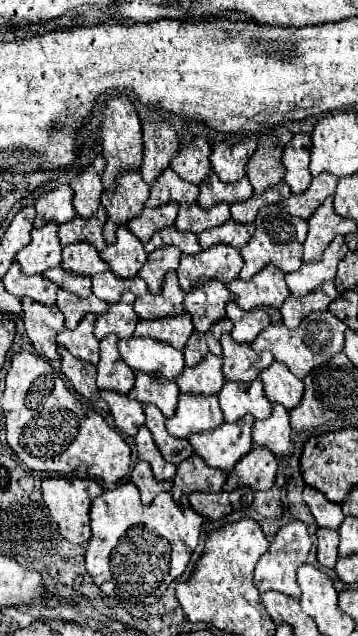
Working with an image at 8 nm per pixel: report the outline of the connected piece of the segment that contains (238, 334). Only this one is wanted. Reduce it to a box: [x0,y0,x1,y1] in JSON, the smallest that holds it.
[226,301,282,343]

